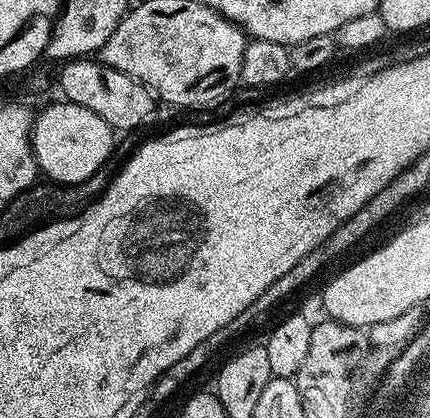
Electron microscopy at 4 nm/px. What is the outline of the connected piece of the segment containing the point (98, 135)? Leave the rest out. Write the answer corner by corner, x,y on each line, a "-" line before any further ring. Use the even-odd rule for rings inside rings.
57,99
34,117
32,154
36,157
37,170
49,182
58,185
80,184
109,164
107,161
112,153
112,137
114,131
106,119
102,119
102,115
94,115
94,111
86,107

